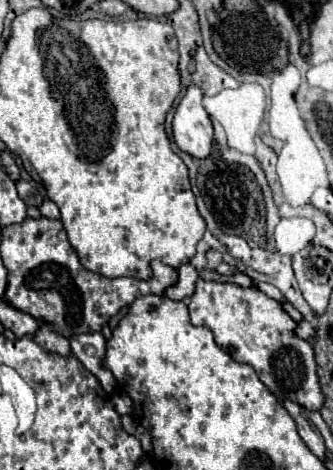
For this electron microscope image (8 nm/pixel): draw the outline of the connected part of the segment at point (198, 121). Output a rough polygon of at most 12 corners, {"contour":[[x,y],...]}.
{"contour":[[194,84],[176,106],[172,136],[194,158],[212,150],[212,122]]}

